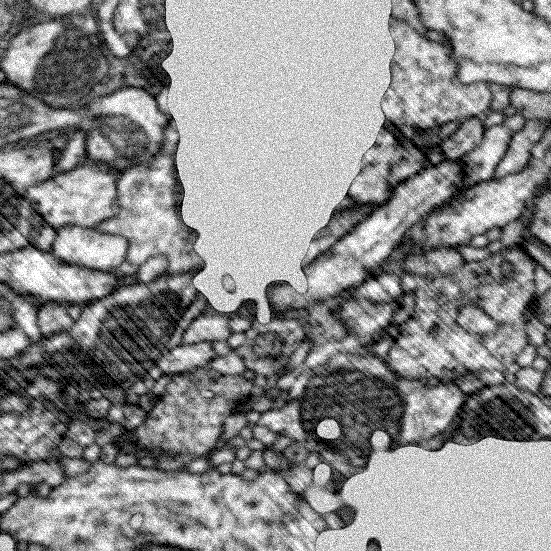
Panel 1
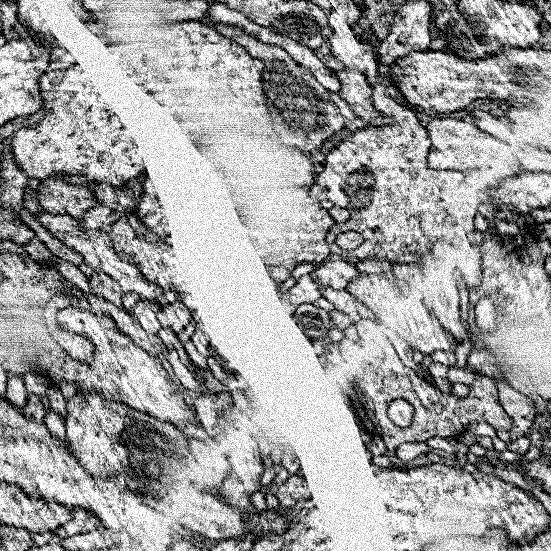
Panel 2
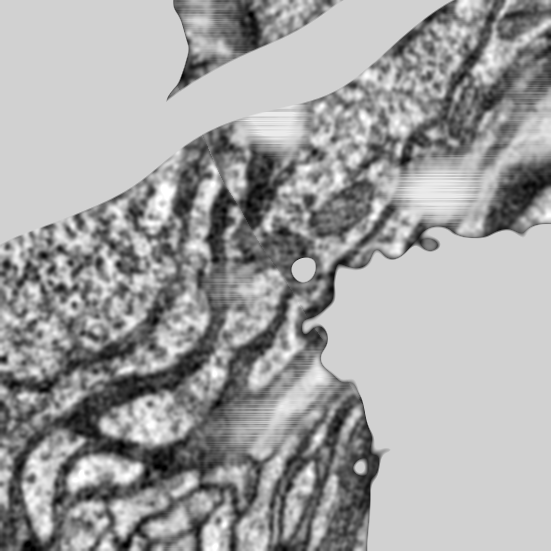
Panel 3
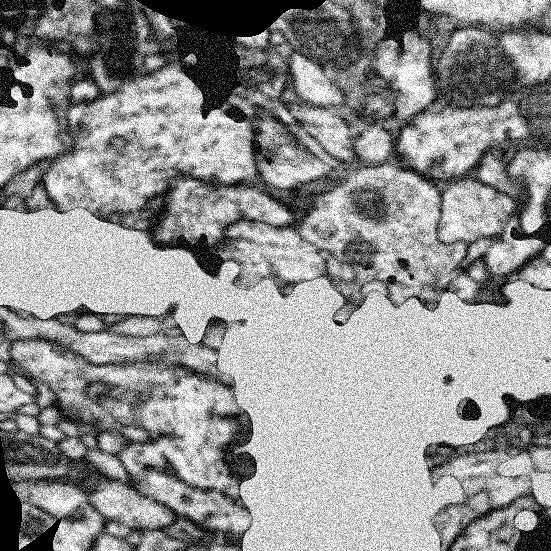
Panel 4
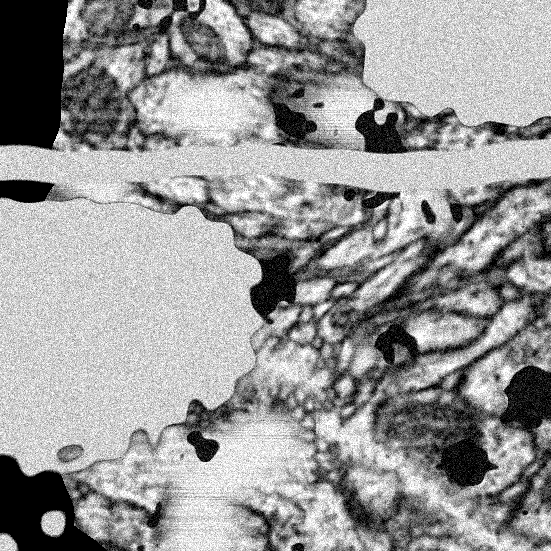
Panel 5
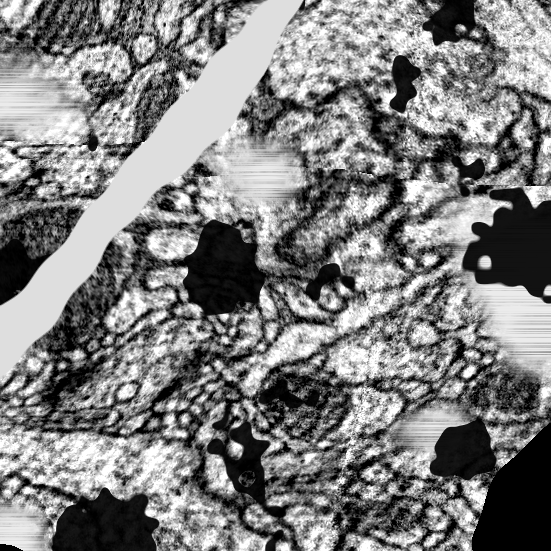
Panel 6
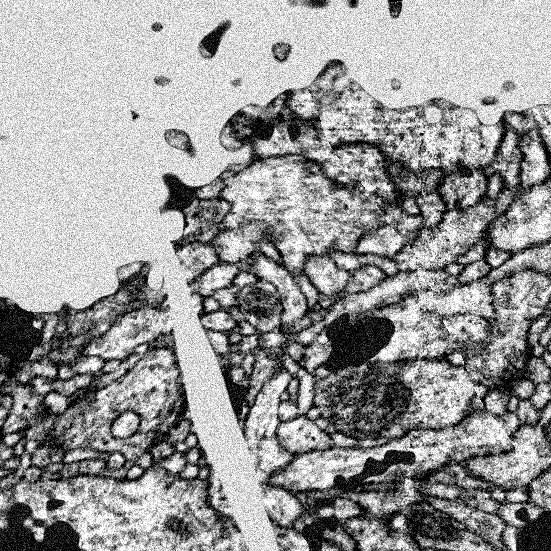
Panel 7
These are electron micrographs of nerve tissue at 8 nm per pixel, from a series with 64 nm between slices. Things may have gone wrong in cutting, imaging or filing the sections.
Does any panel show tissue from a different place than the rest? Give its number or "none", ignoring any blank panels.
3

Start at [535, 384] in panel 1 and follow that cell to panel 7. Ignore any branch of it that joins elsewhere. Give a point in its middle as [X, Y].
[524, 411]

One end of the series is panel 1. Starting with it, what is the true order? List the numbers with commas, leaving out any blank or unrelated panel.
1, 5, 6, 4, 7, 2

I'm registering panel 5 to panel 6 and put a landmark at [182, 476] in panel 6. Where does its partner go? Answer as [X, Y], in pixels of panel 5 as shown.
[333, 516]

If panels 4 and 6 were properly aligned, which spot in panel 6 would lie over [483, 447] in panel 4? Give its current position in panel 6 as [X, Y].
[65, 425]

